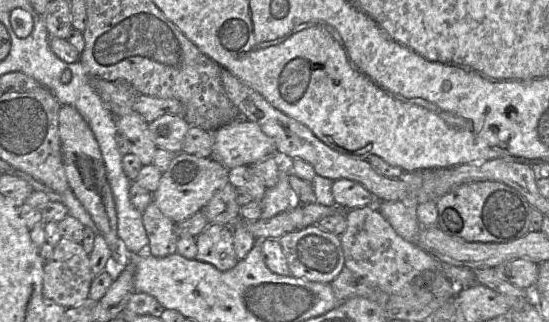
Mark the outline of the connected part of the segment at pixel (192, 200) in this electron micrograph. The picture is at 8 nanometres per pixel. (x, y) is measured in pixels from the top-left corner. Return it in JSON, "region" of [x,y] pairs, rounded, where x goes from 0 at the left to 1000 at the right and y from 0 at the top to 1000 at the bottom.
{"region":[[[328,472],[319,478],[306,525],[295,540],[290,578],[277,606],[277,624],[295,665],[317,693],[332,689],[364,658],[395,593],[419,568],[415,531],[386,488],[359,488]]]}

